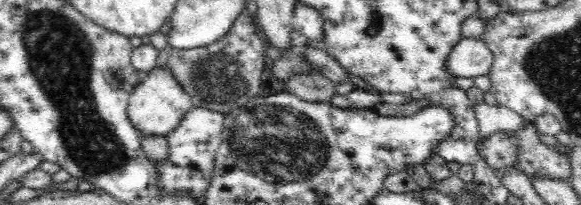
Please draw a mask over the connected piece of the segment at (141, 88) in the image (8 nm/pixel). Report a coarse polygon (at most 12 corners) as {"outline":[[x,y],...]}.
{"outline":[[156,66],[126,110],[138,132],[165,136],[191,111],[173,72]]}

